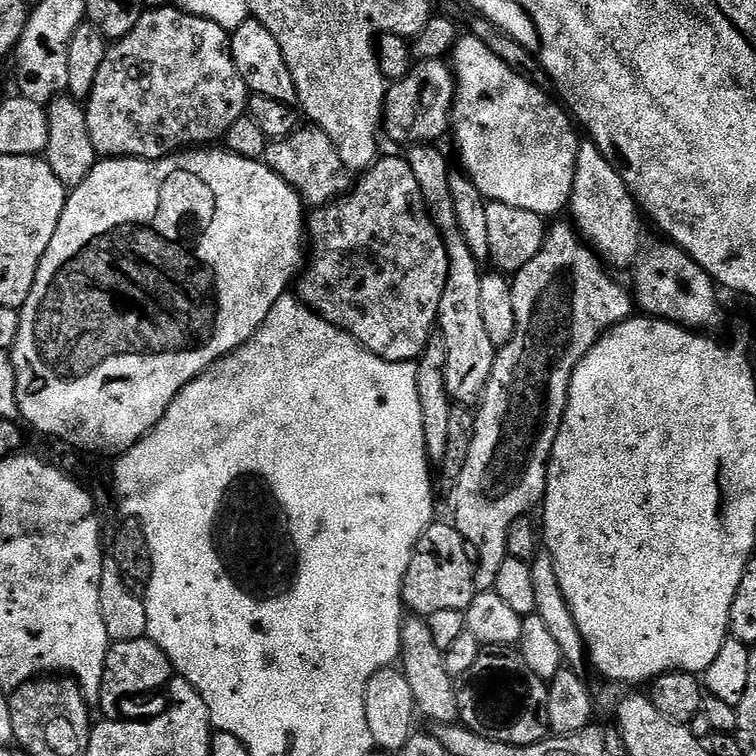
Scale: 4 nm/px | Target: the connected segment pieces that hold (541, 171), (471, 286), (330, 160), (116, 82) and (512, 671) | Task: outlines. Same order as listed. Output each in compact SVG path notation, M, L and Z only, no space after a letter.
M471 34L461 35L456 41L455 48L450 53L450 67L456 78L456 101L452 107L452 127L451 135L456 135L456 148L460 151L460 160L463 171L474 182L474 186L478 186L478 190L484 196L484 199L491 202L497 200L506 206L518 206L518 210L530 210L534 214L545 218L551 218L555 212L560 212L569 207L572 198L572 187L574 186L574 170L578 162L578 146L581 137L576 136L578 133L577 125L574 123L573 117L555 99L551 100L545 89L539 88L538 85L532 84L526 78L522 78L514 70L510 70L510 66L506 66L506 62L502 62L502 58L498 58L498 54L494 54L494 50L490 50L486 46L486 42L482 42L476 36Z
M435 143L414 144L407 149L406 159L414 179L418 181L418 190L422 190L428 216L440 231L444 248L448 251L446 290L442 290L442 302L438 306L438 333L446 344L445 384L457 405L472 406L484 393L498 351L497 344L490 342L490 334L486 334L486 322L482 322L482 264L470 246L466 246L466 238L462 238L462 230L454 214L454 198L450 198L451 169L443 150Z
M315 126L307 127L297 127L296 131L290 135L271 141L263 163L287 182L309 209L313 209L339 200L351 189L354 176L348 171L346 162L342 162L338 150L334 150L334 142L326 138L323 130Z
M169 6L169 8L152 8L141 11L138 22L122 39L115 41L109 47L102 66L98 66L97 77L88 95L84 113L86 114L86 126L90 132L90 142L94 142L97 153L104 158L131 158L133 160L160 160L164 156L173 155L181 149L188 150L193 146L208 146L211 140L219 141L248 111L248 97L250 93L246 82L238 74L232 57L232 42L229 33L222 26L218 26L212 20L201 16L191 16L182 8Z
M515 647L481 651L478 662L474 662L474 666L470 666L468 673L462 677L456 701L460 711L459 723L482 734L482 738L494 738L494 742L506 742L514 746L530 746L549 735L547 683L541 676L534 674L530 666L526 666L526 658L522 658Z

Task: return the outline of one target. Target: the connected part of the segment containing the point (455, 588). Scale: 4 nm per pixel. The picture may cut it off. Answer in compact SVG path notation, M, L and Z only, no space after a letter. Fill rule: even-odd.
M433 522L418 538L410 558L410 566L404 575L402 586L404 607L409 613L427 617L437 610L464 612L476 596L476 565L473 549L468 547L464 536L455 523Z

